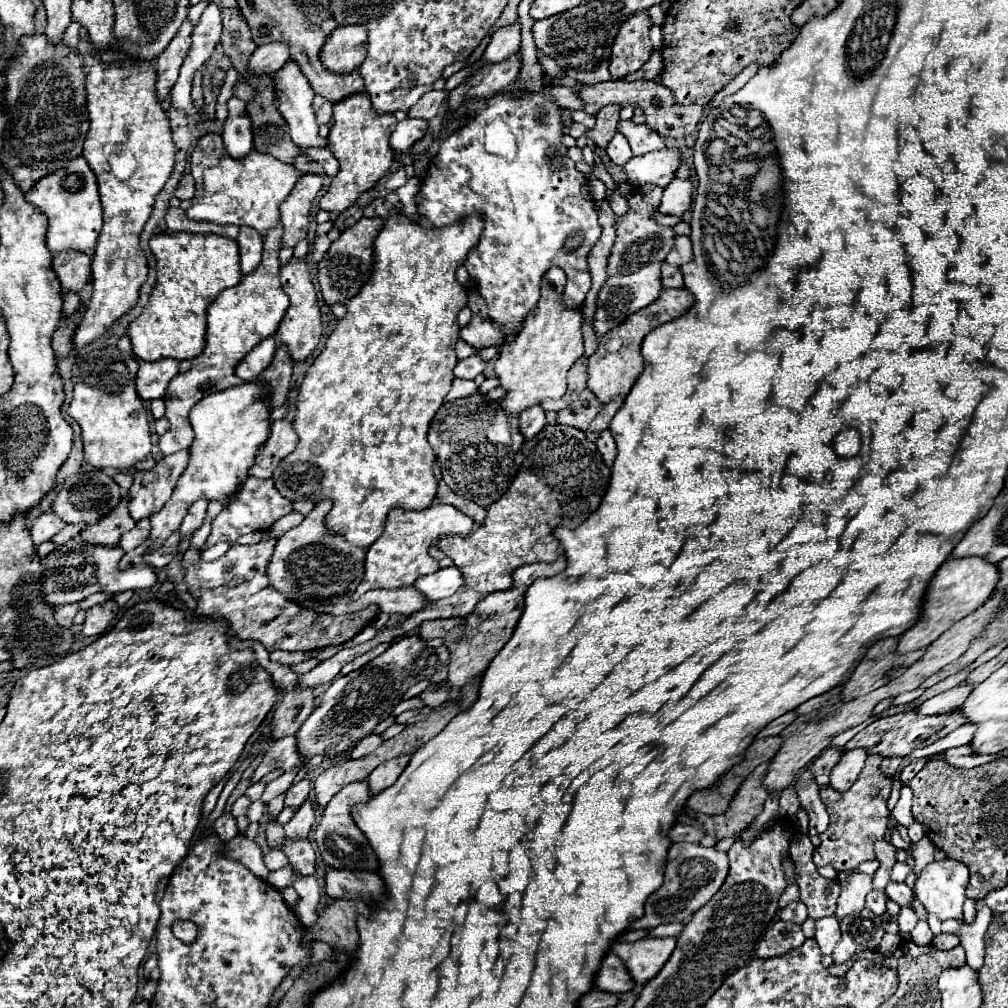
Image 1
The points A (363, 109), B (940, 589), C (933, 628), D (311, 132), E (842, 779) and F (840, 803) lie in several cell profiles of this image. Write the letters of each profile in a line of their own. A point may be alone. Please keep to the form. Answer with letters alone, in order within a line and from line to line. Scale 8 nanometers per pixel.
A
B C
D
E
F

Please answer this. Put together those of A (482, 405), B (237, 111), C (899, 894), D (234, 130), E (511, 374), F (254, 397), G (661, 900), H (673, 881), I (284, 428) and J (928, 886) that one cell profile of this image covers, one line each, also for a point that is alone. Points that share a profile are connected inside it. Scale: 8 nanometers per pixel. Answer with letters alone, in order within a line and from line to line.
A
B D
C
E
F
G H
I
J

